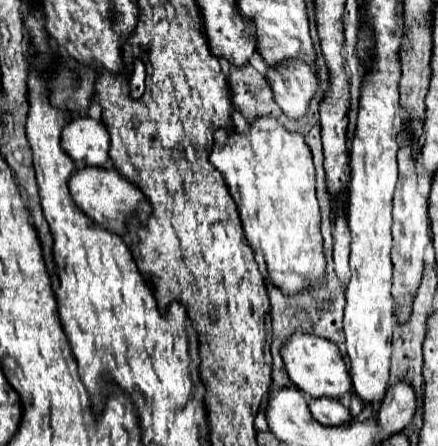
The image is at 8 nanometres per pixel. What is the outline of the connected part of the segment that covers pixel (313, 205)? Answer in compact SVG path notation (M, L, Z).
M258 118L250 126L250 136L234 132L228 136L224 130L214 134L214 146L210 152L210 164L218 168L228 184L228 190L236 202L244 236L254 252L262 252L270 280L286 296L296 296L310 284L326 284L326 260L320 234L320 206L316 198L316 180L312 152L300 134L284 130L274 118Z

